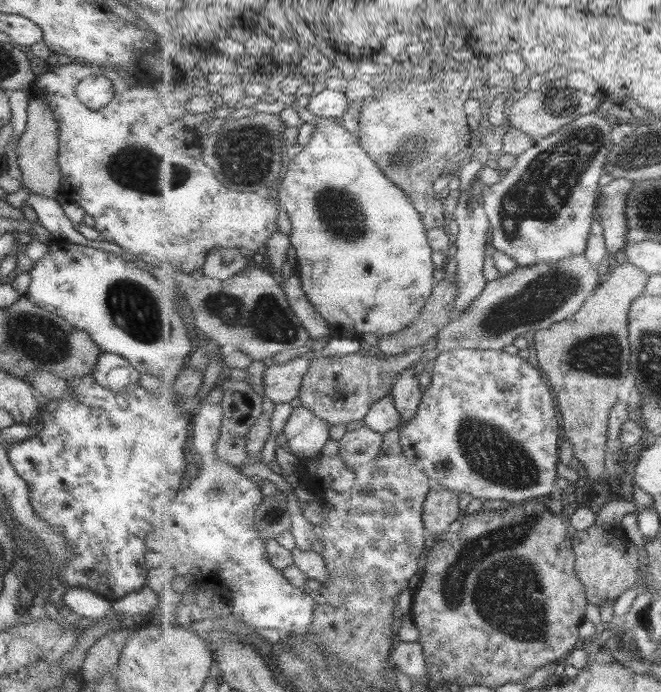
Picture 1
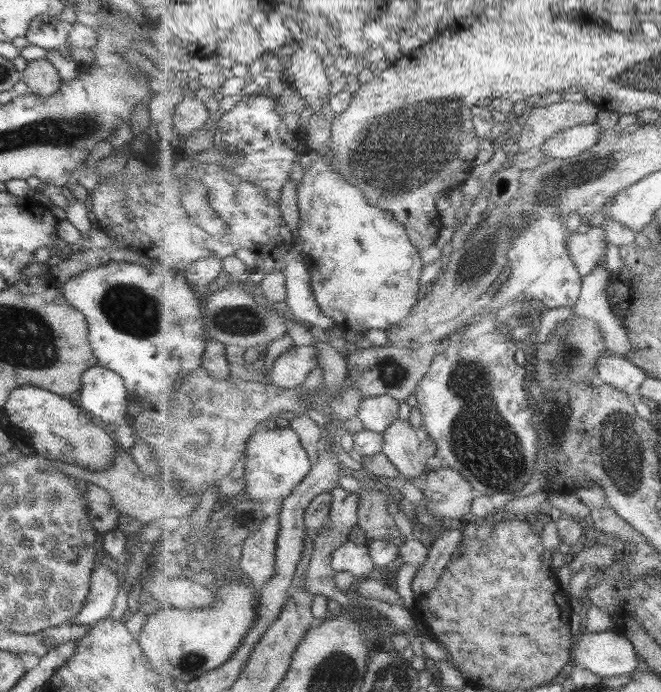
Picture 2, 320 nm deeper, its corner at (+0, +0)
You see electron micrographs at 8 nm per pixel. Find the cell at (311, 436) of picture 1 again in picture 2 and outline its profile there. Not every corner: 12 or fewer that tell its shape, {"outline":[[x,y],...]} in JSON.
{"outline":[[291,428],[255,432],[245,497],[283,506],[314,466]]}

